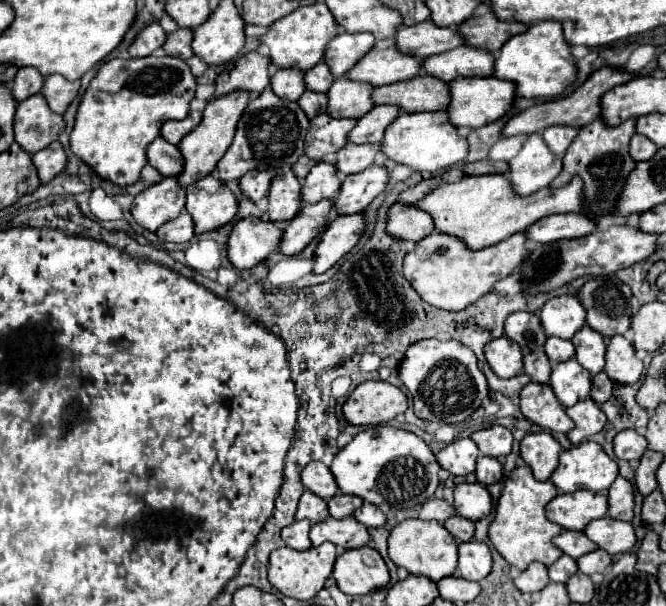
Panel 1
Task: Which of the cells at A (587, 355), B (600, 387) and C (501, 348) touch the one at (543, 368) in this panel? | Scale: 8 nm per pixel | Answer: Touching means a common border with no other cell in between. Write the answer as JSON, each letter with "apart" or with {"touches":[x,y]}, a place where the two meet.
{"A":"apart","B":"apart","C":{"touches":[523,363]}}

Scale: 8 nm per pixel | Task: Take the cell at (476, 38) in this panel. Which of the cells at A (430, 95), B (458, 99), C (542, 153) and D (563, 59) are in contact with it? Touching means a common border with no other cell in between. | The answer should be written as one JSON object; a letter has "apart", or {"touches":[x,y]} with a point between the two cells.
{"A":"apart","B":"apart","C":"apart","D":{"touches":[510,38]}}

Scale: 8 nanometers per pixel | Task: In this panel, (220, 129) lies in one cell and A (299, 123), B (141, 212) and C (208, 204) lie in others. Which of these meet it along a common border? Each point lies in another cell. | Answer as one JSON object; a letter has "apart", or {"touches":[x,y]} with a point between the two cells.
{"A":{"touches":[234,132]},"B":{"touches":[179,184]},"C":{"touches":[199,178]}}

